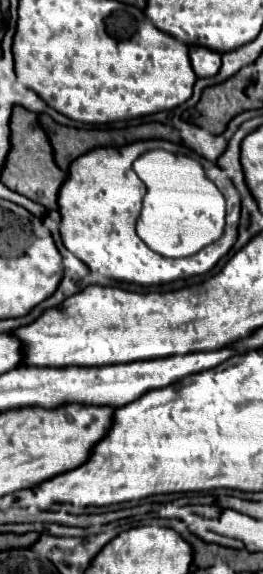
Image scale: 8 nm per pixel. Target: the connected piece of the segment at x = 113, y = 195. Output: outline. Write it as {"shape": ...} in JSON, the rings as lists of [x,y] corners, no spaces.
{"shape":[[[150,139],[150,141],[136,141],[122,147],[98,147],[94,151],[88,151],[80,155],[70,171],[66,181],[62,183],[58,191],[58,213],[60,213],[60,239],[64,247],[74,253],[90,271],[100,273],[110,279],[138,283],[138,285],[162,285],[176,279],[188,279],[194,275],[204,275],[210,271],[234,245],[236,241],[236,225],[240,215],[240,199],[238,191],[232,185],[232,181],[224,175],[222,169],[216,167],[216,163],[208,163],[202,159],[202,167],[206,171],[206,177],[216,183],[216,187],[222,191],[226,199],[226,227],[222,237],[216,243],[210,243],[210,247],[204,247],[198,251],[198,255],[190,255],[190,259],[166,259],[154,251],[150,251],[136,235],[134,223],[140,211],[140,181],[138,175],[132,169],[134,159],[138,159],[142,153],[152,149],[166,149],[172,153],[184,153],[188,157],[198,159],[190,149],[164,141],[164,139]]]}

